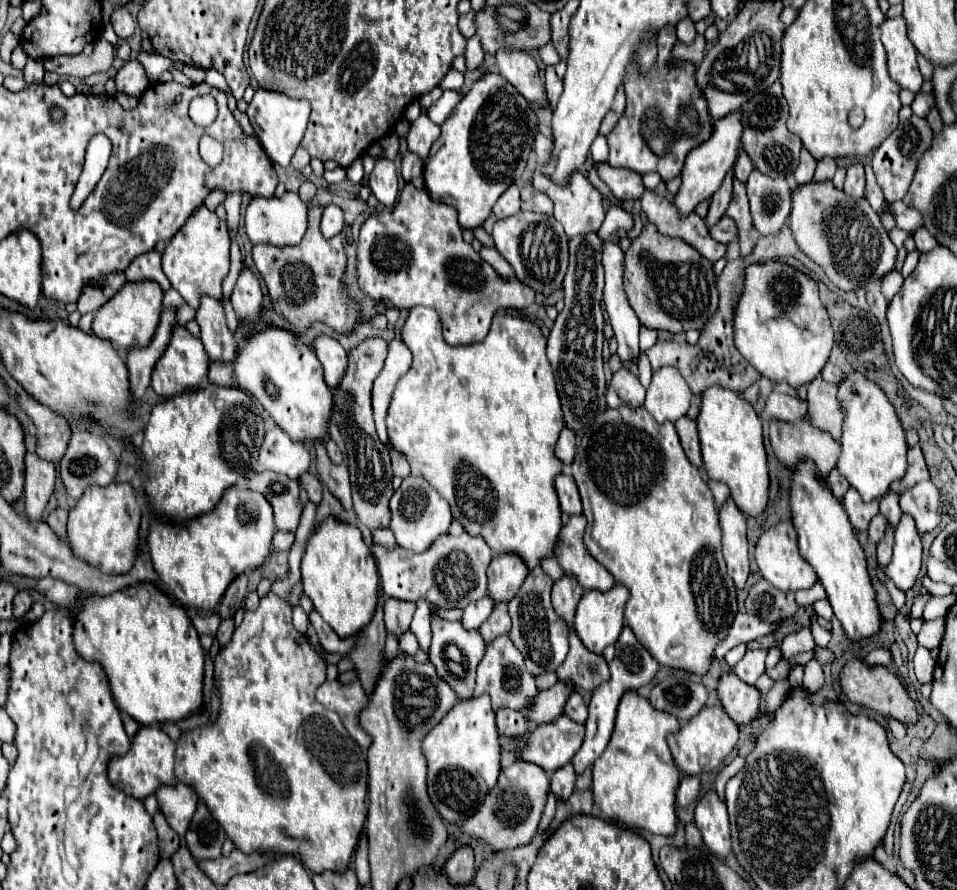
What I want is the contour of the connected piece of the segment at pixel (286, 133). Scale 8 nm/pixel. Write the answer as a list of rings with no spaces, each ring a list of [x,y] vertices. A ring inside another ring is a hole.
[[[259,88],[253,96],[253,100],[249,102],[247,116],[251,120],[251,126],[255,128],[255,136],[263,144],[269,158],[281,166],[289,166],[295,150],[299,148],[299,142],[303,138],[303,132],[305,132],[309,116],[311,116],[309,102],[293,100],[293,98],[287,98],[285,94]]]

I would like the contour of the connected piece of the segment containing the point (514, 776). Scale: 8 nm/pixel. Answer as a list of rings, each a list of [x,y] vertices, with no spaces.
[[[515,762],[509,768],[505,768],[505,774],[499,776],[495,790],[491,790],[481,810],[477,810],[473,818],[463,822],[461,830],[483,840],[493,850],[509,850],[529,844],[537,832],[547,792],[549,792],[549,776],[545,774],[545,770],[529,762]]]

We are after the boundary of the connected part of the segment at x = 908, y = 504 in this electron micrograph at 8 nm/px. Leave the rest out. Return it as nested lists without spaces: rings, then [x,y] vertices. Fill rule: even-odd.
[[[919,482],[899,498],[901,510],[911,514],[921,534],[931,532],[941,522],[941,498],[933,482]]]

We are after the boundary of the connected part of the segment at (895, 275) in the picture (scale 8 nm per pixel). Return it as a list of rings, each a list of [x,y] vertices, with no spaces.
[[[891,270],[889,274],[885,274],[883,276],[883,284],[881,284],[881,290],[883,290],[885,298],[891,300],[899,292],[901,284],[903,284],[903,276],[901,276],[899,270]]]

